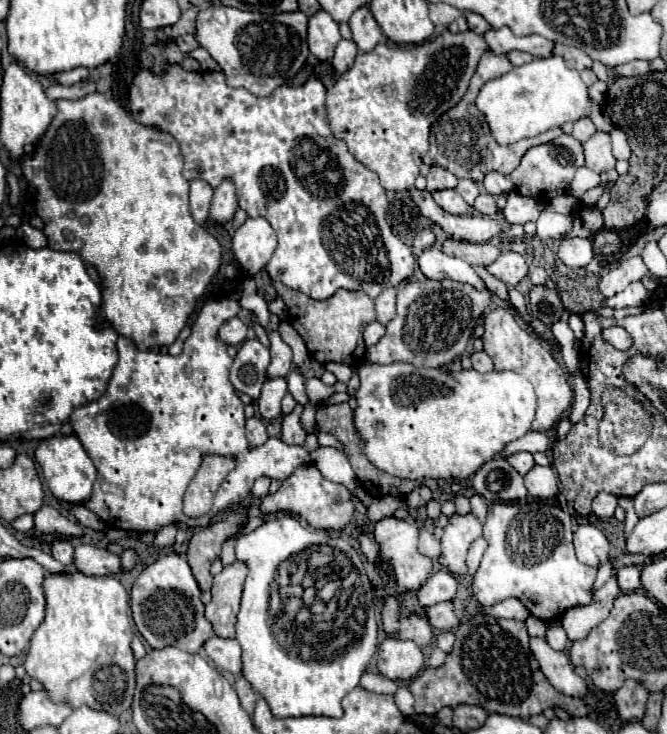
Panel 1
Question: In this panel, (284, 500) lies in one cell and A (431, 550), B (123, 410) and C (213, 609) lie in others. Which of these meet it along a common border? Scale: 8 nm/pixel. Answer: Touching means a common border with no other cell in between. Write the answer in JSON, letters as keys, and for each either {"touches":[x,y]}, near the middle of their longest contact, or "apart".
{"A":"apart","B":{"touches":[295,469]},"C":"apart"}

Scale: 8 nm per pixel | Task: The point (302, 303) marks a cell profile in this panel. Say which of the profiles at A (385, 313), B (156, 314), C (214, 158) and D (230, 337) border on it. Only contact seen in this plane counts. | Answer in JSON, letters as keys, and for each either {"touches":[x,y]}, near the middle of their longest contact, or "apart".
{"A":{"touches":[375,309]},"B":"apart","C":{"touches":[327,297]},"D":"apart"}

